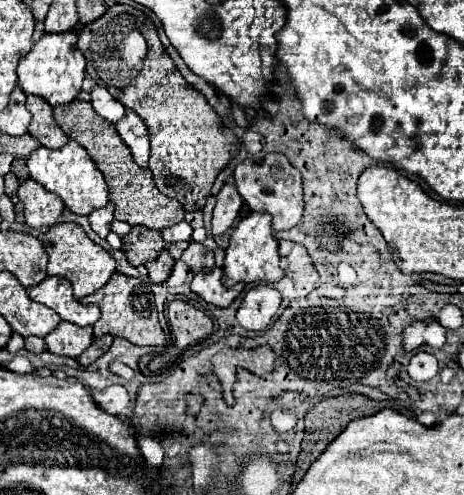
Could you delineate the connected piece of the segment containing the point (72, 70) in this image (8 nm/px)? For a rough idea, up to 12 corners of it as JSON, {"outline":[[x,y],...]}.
{"outline":[[45,33],[19,61],[19,87],[49,105],[85,79],[77,33]]}

